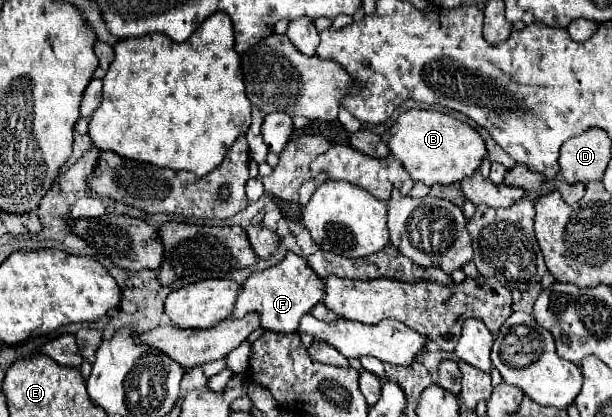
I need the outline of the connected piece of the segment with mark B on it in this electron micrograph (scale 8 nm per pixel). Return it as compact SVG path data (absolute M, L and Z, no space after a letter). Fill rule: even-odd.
M408 110L388 130L388 148L398 158L404 170L426 186L434 184L456 184L466 176L472 176L486 156L484 140L466 122L460 122L448 114L436 110Z

